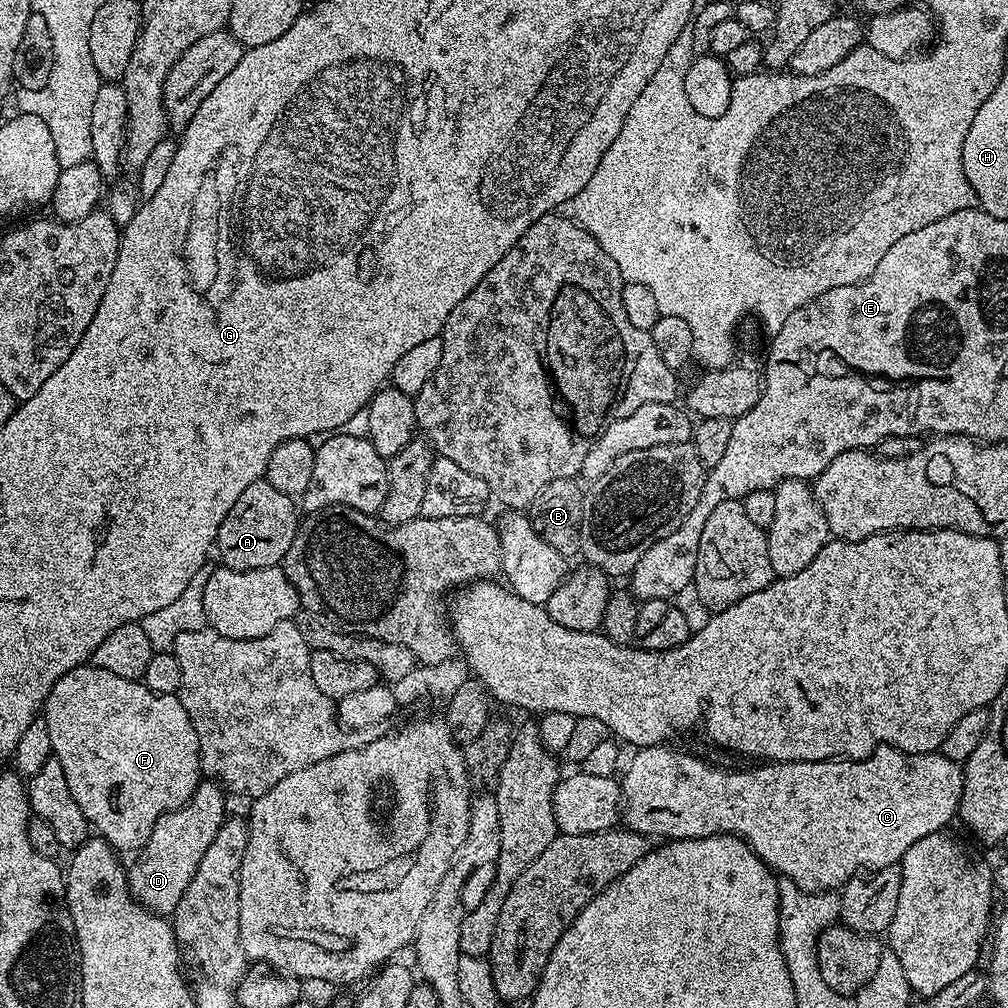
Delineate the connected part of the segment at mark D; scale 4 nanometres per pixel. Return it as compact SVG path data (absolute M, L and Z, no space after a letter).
M205 779L181 808L158 818L150 838L135 853L135 860L127 869L128 888L141 905L156 915L168 916L175 912L194 871L202 862L202 854L206 854L210 842L214 842L215 835L225 822L224 796L225 789L215 780Z

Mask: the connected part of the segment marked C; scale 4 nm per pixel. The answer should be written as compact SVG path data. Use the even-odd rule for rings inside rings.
M655 744L649 748L635 749L631 754L632 765L625 767L622 772L622 824L631 832L637 832L649 838L664 836L665 841L669 840L701 840L704 836L715 836L727 834L738 836L745 840L760 859L779 874L783 879L793 880L802 890L807 892L831 892L843 889L844 885L864 870L875 870L885 868L891 864L899 864L900 860L922 838L930 834L947 829L951 820L957 819L960 811L960 799L964 793L964 769L961 765L950 762L950 758L941 756L939 751L923 752L922 754L910 754L899 752L897 748L876 749L871 756L862 760L846 760L837 758L835 760L785 760L783 762L764 762L761 768L740 768L737 772L727 772L724 768L715 768L696 756L687 756L684 752L675 752L664 744Z

